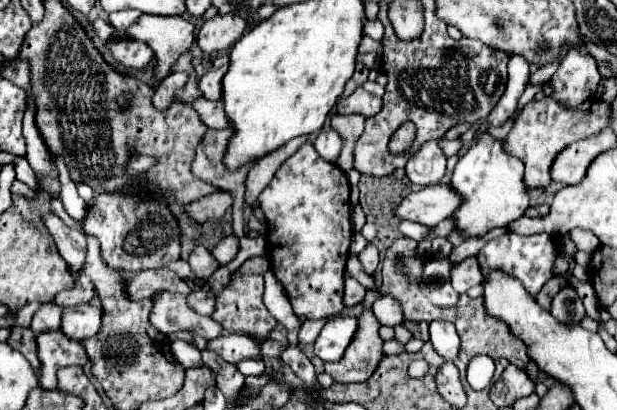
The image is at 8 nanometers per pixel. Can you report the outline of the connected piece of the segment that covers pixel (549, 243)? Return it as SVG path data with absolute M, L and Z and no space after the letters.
M505 233L493 241L489 241L477 255L479 259L479 267L483 277L487 277L493 271L501 271L517 281L521 281L525 285L525 289L531 293L531 297L537 295L537 291L541 291L541 287L547 283L547 279L551 277L551 267L555 261L557 249L555 249L555 237L547 235L547 233L539 233L539 235L517 235L517 233Z

